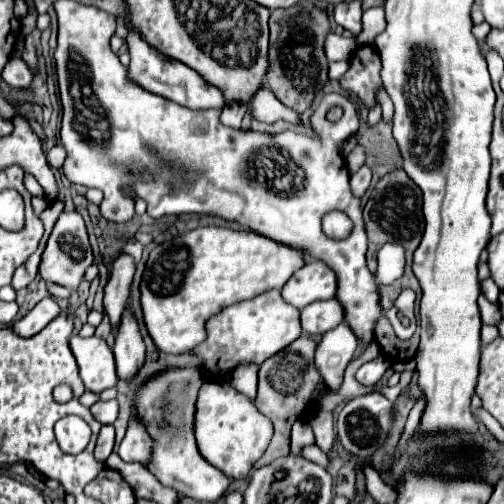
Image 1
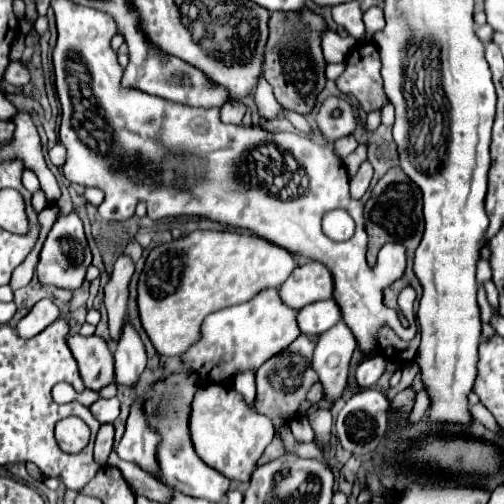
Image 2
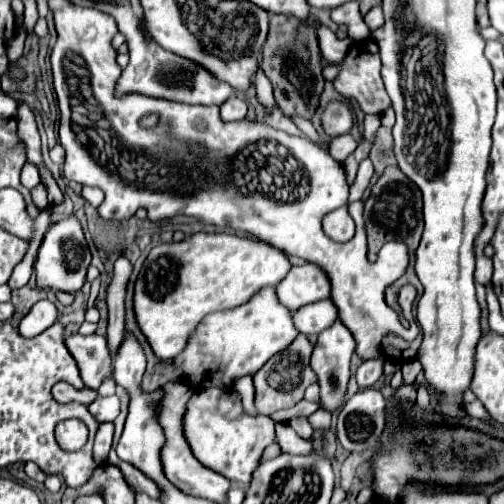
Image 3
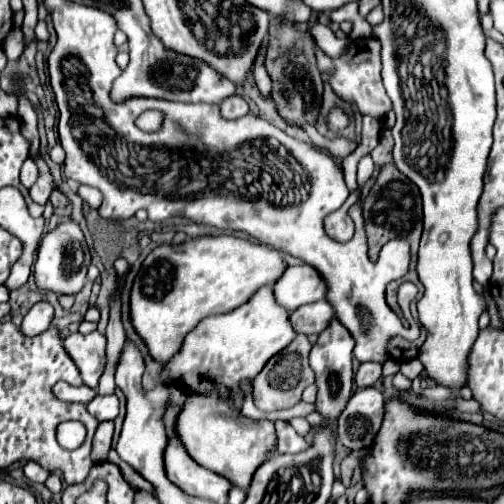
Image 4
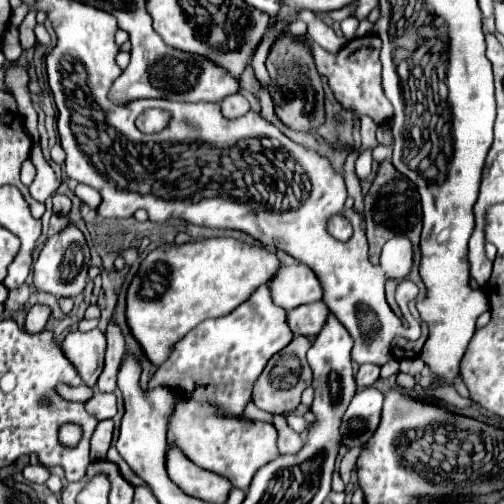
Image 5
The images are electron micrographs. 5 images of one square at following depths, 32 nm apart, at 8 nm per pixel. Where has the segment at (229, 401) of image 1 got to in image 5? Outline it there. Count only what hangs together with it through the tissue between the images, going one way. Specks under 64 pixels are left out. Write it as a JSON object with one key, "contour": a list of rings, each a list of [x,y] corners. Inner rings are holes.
{"contour":[[[182,400],[168,422],[168,446],[180,448],[196,466],[226,476],[236,488],[246,490],[262,464],[278,456],[276,428],[270,422],[252,422],[246,418],[228,418],[218,414],[216,408]]]}

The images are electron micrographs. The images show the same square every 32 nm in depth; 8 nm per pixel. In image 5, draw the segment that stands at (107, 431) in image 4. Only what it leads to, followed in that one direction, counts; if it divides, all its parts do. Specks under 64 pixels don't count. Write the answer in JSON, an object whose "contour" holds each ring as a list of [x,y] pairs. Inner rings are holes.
{"contour":[[[112,420],[98,422],[98,426],[96,426],[94,434],[92,434],[92,440],[90,440],[92,460],[104,460],[106,458],[106,452],[108,452],[110,442],[112,442],[112,430],[114,430]]]}

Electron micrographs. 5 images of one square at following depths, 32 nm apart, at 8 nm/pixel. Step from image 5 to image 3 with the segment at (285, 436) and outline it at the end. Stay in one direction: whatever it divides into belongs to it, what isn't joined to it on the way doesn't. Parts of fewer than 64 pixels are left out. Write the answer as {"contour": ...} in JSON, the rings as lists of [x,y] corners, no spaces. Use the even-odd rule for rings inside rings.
{"contour":[[[278,422],[275,426],[276,440],[280,444],[281,451],[288,454],[308,454],[314,446],[310,440],[296,438],[296,432],[292,432],[292,426],[286,422]]]}

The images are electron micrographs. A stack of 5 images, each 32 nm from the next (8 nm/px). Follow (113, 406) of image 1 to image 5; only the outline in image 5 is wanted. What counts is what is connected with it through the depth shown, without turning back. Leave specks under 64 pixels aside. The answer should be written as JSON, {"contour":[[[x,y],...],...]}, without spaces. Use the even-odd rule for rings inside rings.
{"contour":[[[94,390],[94,396],[84,404],[86,410],[96,416],[98,420],[106,420],[106,418],[114,418],[116,414],[116,396],[112,392],[100,392]]]}

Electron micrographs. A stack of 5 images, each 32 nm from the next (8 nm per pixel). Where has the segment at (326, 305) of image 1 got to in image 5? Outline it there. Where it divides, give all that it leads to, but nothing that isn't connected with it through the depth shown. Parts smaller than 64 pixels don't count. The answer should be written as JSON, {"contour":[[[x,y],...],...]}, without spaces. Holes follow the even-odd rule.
{"contour":[[[324,302],[304,304],[288,312],[288,326],[292,328],[294,334],[316,336],[316,332],[320,332],[320,328],[324,326],[324,320],[328,318],[328,314],[330,310]]]}

